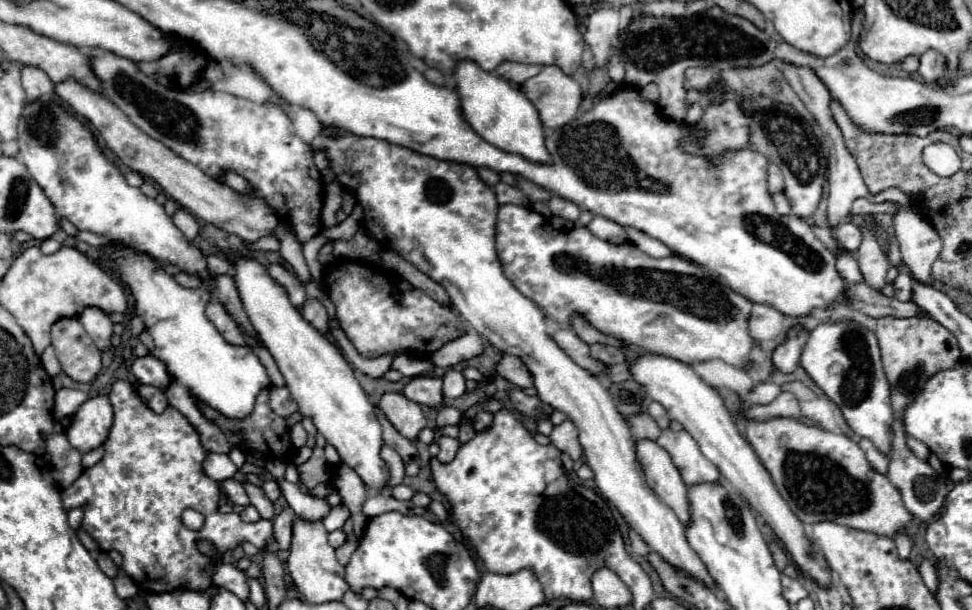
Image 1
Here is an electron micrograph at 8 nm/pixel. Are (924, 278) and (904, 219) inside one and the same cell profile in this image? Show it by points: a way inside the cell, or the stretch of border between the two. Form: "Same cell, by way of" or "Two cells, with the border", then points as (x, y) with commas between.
Same cell, by way of (913, 249)

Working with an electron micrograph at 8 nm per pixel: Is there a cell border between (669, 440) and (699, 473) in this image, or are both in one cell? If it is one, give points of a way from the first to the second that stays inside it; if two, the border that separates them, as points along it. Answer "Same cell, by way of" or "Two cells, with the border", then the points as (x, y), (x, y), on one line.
Same cell, by way of (683, 457)

